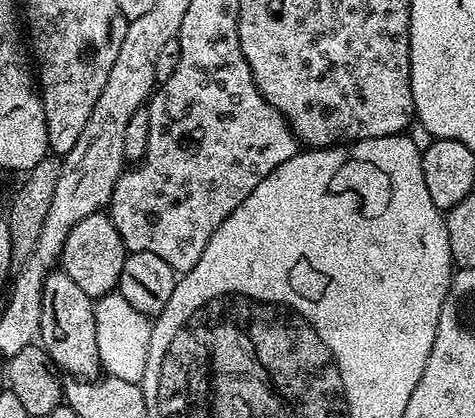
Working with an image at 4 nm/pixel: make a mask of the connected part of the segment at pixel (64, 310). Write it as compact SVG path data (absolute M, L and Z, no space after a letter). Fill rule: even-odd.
M63 271L49 273L42 291L42 323L38 341L44 346L57 370L82 381L99 378L102 373L98 355L98 331L94 327L95 310L93 297L86 295L86 291L82 291L82 287L78 287L70 275Z

